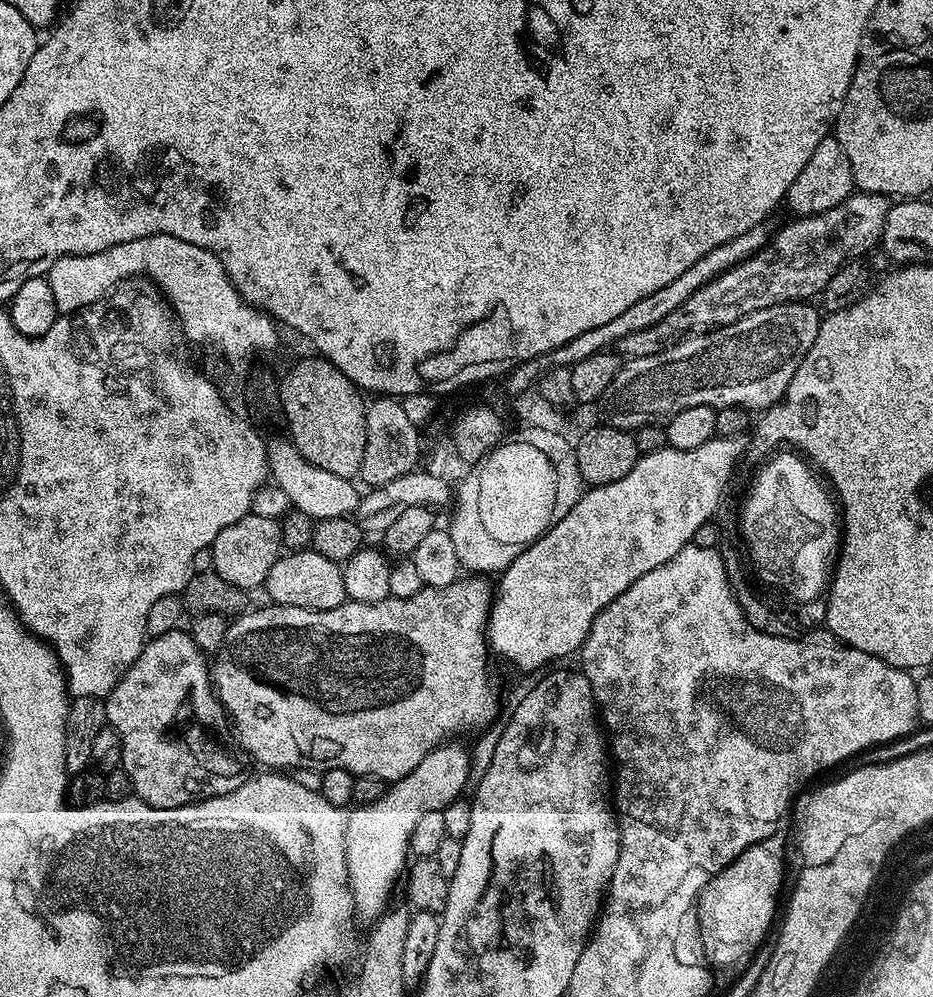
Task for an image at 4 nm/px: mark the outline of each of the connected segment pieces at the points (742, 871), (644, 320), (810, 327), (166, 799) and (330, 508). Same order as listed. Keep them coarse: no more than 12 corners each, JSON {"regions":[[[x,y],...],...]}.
{"regions":[[[784,834],[736,856],[697,896],[705,959],[739,965],[767,939]],[[767,223],[702,254],[674,282],[618,318],[570,338],[556,366],[611,349],[626,334],[658,326],[694,290],[750,258],[770,240]],[[812,302],[621,363],[635,430],[690,406],[771,408],[818,338]],[[187,631],[151,637],[103,701],[135,799],[236,787],[196,716],[214,700]],[[287,439],[267,445],[275,487],[313,522],[351,517],[362,492],[308,463]]]}

